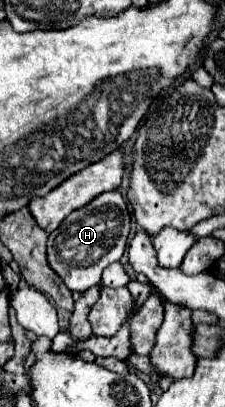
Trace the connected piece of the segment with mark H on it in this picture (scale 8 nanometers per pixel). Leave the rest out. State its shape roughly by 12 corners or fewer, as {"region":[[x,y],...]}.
{"region":[[117,189],[49,233],[49,265],[71,291],[121,261],[131,215]]}

